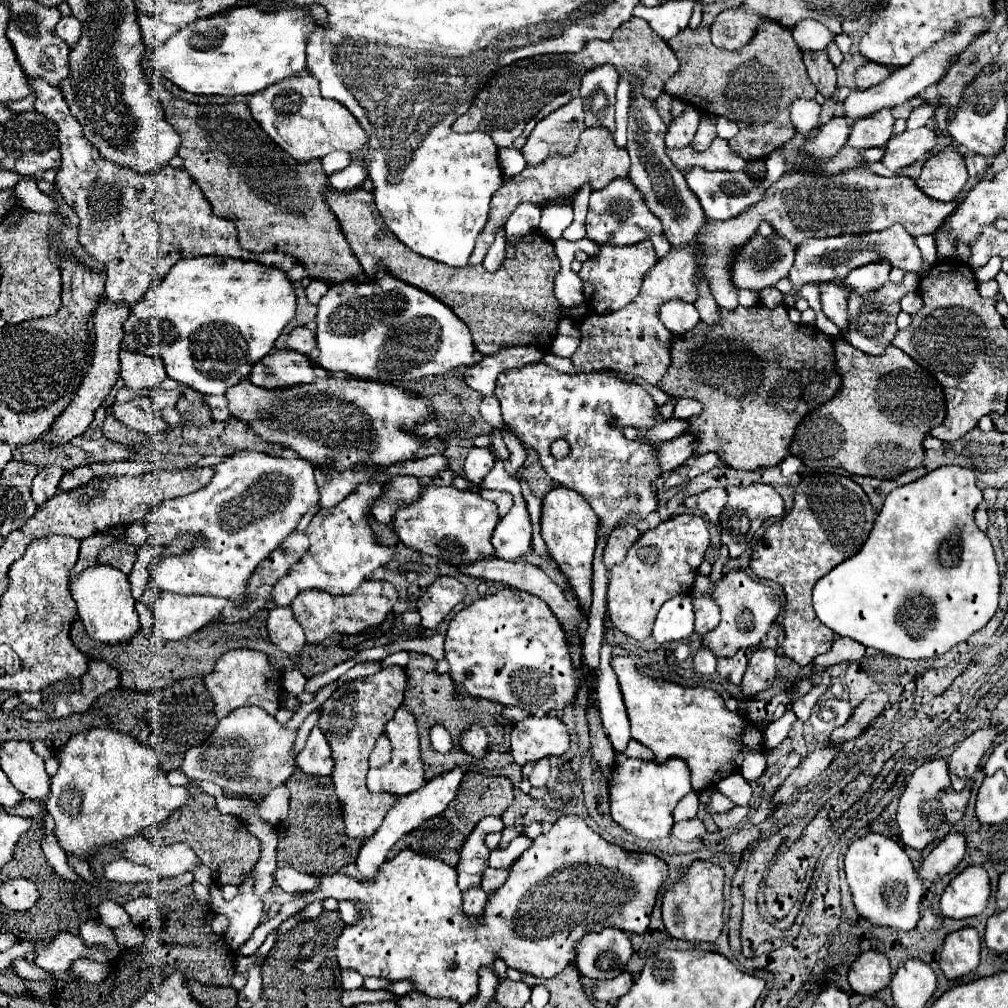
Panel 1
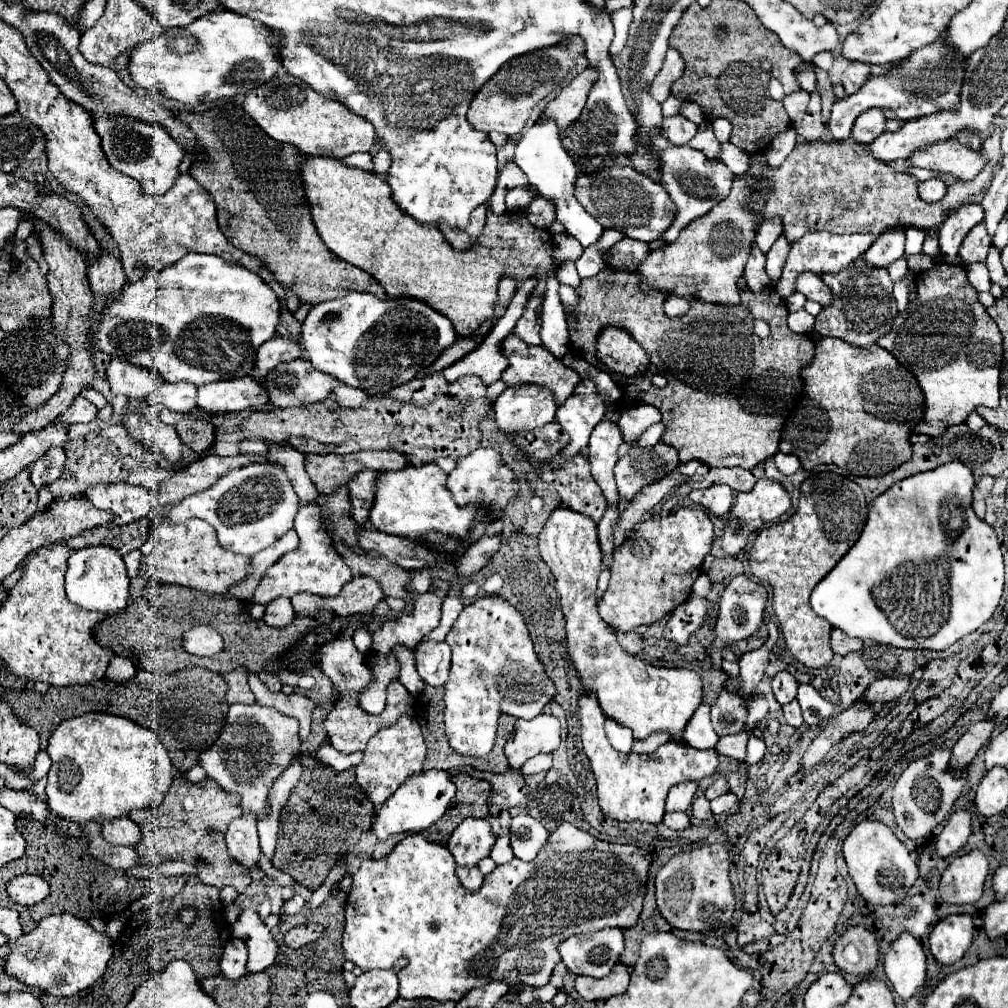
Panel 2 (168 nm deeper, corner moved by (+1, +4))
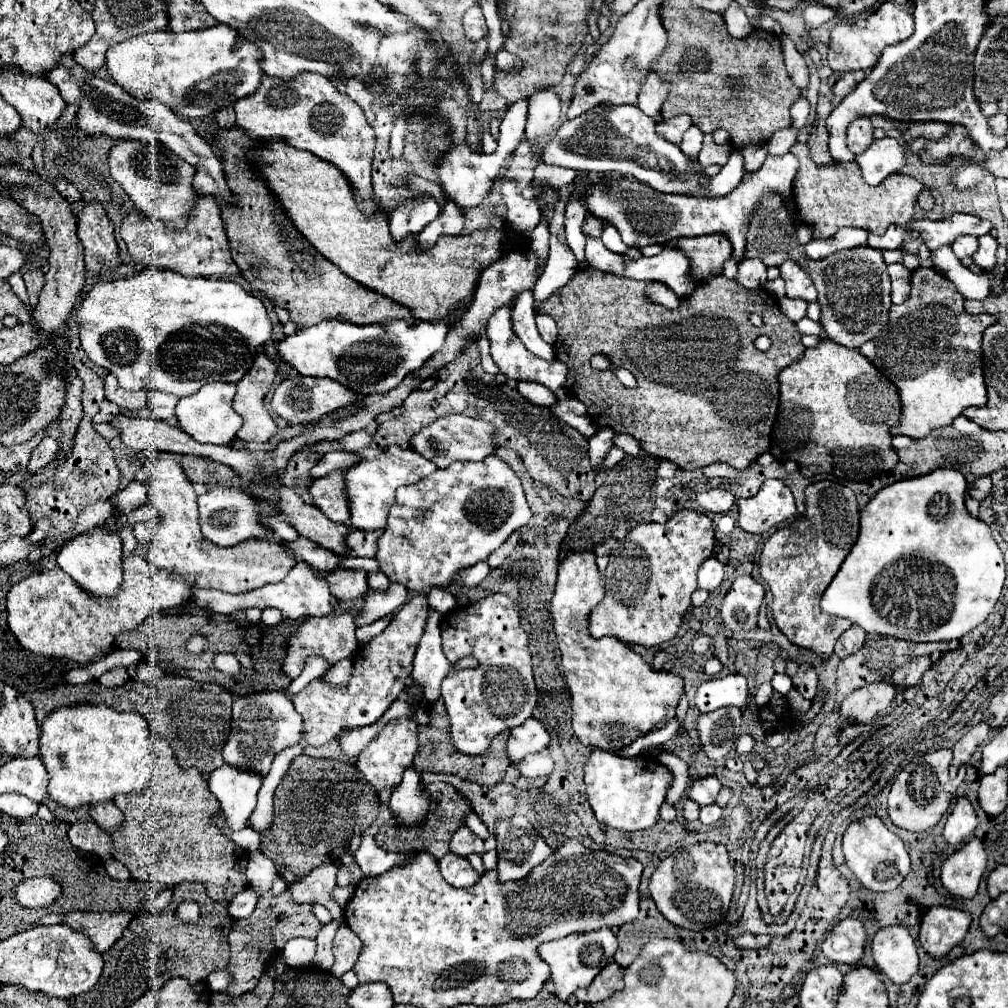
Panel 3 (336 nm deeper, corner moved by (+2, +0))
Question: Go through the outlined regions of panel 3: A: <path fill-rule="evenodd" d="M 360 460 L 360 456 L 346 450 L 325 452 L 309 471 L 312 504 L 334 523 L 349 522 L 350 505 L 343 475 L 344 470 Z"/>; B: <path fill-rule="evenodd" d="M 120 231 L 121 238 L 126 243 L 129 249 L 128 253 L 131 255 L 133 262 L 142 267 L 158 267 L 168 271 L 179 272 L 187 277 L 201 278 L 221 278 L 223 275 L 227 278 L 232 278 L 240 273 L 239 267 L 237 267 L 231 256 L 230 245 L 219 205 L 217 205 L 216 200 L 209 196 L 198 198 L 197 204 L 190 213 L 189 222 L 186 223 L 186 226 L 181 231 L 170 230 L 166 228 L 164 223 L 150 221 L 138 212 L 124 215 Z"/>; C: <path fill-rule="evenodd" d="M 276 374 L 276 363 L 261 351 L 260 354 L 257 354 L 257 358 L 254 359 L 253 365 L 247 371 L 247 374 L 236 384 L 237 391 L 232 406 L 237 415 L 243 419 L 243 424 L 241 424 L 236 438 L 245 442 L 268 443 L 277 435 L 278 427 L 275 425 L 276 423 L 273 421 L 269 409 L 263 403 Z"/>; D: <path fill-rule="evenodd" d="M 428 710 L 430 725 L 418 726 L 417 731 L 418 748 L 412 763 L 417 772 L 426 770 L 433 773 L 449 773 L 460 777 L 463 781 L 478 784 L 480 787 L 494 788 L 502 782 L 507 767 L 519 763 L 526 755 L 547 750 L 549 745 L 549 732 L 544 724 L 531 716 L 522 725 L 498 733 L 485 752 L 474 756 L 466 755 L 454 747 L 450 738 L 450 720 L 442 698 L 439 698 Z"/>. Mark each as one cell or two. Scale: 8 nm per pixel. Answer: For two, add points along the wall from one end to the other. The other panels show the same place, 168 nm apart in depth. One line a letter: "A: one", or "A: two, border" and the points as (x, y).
A: two, border (343, 470), (333, 470), (312, 480)
B: one
C: one
D: two, border (510, 730), (506, 748), (512, 763)

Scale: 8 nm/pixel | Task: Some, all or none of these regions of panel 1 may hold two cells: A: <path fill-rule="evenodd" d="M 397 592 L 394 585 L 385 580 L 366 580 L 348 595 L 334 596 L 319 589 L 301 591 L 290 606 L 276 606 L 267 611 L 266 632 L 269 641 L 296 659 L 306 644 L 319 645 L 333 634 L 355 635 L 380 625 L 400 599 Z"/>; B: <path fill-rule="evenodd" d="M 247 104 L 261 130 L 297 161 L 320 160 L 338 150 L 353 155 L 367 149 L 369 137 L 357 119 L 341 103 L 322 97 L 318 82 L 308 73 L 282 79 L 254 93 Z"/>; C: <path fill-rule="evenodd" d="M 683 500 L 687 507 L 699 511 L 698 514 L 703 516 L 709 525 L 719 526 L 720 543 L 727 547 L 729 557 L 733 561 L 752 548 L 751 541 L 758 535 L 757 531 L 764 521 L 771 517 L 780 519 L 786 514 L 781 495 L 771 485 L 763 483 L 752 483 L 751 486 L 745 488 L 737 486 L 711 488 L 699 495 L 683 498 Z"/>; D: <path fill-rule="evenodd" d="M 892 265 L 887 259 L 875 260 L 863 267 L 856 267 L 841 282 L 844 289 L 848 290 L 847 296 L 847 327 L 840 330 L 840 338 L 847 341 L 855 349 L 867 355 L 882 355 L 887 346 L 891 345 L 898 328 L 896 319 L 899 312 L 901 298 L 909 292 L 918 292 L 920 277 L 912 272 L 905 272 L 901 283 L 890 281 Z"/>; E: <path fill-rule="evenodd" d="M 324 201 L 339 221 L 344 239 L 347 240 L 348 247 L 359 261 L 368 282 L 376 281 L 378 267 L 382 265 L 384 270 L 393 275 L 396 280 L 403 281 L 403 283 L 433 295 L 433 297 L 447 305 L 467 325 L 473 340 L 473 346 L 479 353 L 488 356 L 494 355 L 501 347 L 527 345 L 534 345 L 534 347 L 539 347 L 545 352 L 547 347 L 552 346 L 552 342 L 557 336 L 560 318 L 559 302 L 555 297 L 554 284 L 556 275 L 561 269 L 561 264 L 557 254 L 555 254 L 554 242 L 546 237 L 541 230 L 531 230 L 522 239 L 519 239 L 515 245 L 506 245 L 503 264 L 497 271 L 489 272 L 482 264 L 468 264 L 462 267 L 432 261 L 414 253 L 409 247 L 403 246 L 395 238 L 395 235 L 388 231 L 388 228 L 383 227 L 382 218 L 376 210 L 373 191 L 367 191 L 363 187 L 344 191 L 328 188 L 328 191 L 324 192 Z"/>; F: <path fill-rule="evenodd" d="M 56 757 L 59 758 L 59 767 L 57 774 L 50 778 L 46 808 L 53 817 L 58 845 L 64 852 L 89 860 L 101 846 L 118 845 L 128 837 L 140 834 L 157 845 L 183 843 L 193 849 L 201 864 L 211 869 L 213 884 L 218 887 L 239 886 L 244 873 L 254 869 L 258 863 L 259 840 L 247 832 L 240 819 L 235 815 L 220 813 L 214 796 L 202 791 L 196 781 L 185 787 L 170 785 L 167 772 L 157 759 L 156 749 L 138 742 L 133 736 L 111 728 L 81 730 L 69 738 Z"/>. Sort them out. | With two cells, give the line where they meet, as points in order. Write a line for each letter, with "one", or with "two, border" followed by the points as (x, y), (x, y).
A: two, border (290, 605), (292, 615), (303, 629), (306, 643)
B: one
C: two, border (726, 488), (727, 499), (725, 506), (719, 514), (719, 525)
D: two, border (889, 280), (875, 290), (870, 290), (865, 294), (852, 289), (848, 290)
E: one
F: two, border (190, 783), (189, 793), (183, 804), (175, 808), (158, 825), (147, 826), (142, 833)

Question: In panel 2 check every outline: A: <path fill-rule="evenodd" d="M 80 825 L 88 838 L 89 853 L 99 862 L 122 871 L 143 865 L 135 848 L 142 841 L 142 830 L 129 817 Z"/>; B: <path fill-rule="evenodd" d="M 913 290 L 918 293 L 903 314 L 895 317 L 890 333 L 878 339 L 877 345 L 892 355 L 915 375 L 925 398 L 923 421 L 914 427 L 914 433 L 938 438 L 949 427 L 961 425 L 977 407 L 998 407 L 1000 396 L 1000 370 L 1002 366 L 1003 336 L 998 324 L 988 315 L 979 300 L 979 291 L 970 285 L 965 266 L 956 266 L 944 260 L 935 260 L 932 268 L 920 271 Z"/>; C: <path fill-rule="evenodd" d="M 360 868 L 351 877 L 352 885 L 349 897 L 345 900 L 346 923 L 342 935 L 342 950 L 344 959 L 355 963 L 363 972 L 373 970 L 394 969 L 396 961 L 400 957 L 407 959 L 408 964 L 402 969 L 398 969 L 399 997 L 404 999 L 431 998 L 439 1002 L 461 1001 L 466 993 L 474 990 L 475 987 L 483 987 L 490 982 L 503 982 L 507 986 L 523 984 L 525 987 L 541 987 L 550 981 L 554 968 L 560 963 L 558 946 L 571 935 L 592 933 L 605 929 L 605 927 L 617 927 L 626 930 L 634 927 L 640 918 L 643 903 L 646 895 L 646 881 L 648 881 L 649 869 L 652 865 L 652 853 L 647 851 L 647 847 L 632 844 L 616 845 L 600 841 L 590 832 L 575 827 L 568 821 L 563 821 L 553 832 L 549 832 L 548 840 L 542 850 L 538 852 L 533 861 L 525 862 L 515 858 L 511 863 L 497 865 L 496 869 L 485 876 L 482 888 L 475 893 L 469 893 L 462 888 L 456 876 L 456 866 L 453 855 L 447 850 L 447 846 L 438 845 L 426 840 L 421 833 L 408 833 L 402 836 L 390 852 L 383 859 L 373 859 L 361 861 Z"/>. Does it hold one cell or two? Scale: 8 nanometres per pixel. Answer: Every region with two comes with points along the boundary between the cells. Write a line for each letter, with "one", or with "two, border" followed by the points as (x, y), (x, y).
A: two, border (101, 822), (101, 835), (108, 842), (134, 848)
B: one
C: one

